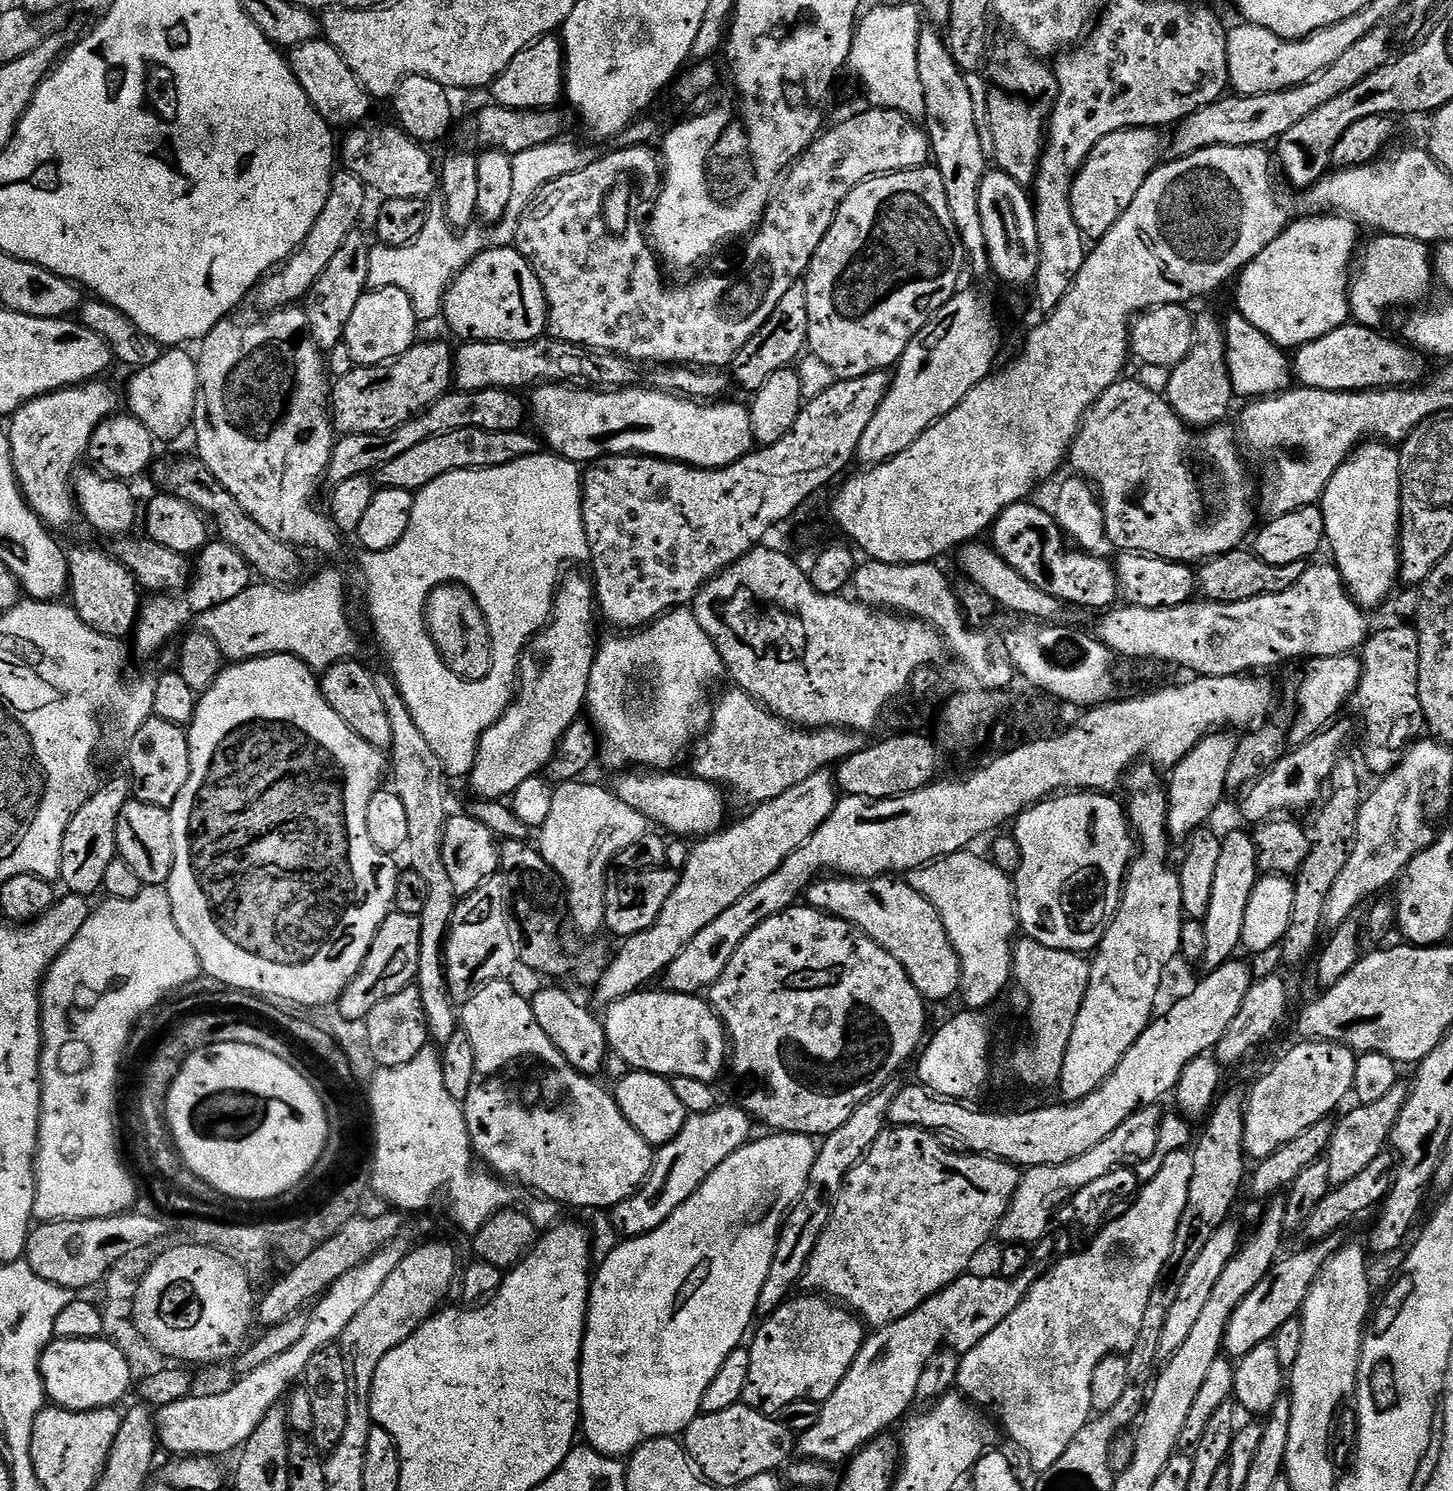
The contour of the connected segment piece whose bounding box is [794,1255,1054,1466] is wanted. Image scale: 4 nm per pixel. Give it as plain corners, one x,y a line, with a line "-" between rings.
1033,1255
1019,1276
961,1274
937,1296
929,1296
925,1304
906,1314
906,1318
875,1329
858,1350
850,1370
846,1370
846,1378
838,1382
838,1390
820,1404
816,1425
799,1433
795,1451
801,1452
805,1461
829,1466
843,1465
851,1460
871,1440
887,1433
891,1424
899,1425
909,1415
908,1407
917,1403
916,1391
922,1372
936,1352
947,1346
953,1352
963,1354
978,1346
994,1326
1014,1314
1028,1289
1041,1276
1048,1275
1053,1263
1053,1257

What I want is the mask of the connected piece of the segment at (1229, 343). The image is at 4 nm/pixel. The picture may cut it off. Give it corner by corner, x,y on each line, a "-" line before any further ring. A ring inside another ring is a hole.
1232,310
1228,317
1225,315
1222,323
1233,393
1237,397
1263,398
1278,396
1282,392
1289,391
1294,373
1285,349
1270,338
1266,338
1266,334
1262,334
1262,330
1258,330
1258,326
1251,324
1239,310

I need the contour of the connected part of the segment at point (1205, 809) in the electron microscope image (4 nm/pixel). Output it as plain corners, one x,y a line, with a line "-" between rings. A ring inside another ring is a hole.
1217,730
1206,737
1182,762
1171,769
1172,776
1166,780
1168,794
1168,834
1173,841
1187,842
1199,828
1209,823
1208,819
1216,812
1216,807
1226,797
1226,774
1234,758
1237,737
1228,730

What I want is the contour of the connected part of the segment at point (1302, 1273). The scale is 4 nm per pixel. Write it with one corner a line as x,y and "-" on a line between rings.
1329,1238
1308,1247
1312,1248
1304,1248
1293,1256
1285,1255
1277,1259
1266,1278
1262,1278
1262,1282
1258,1282
1258,1286
1254,1286
1254,1290
1250,1290
1246,1298
1242,1298
1238,1310
1234,1310
1230,1318
1224,1335
1223,1351
1229,1357
1239,1358
1250,1354
1254,1346
1269,1343
1283,1324
1299,1317
1300,1309
1308,1297
1308,1289
1312,1287
1322,1266
1332,1257
1338,1244
1335,1239

